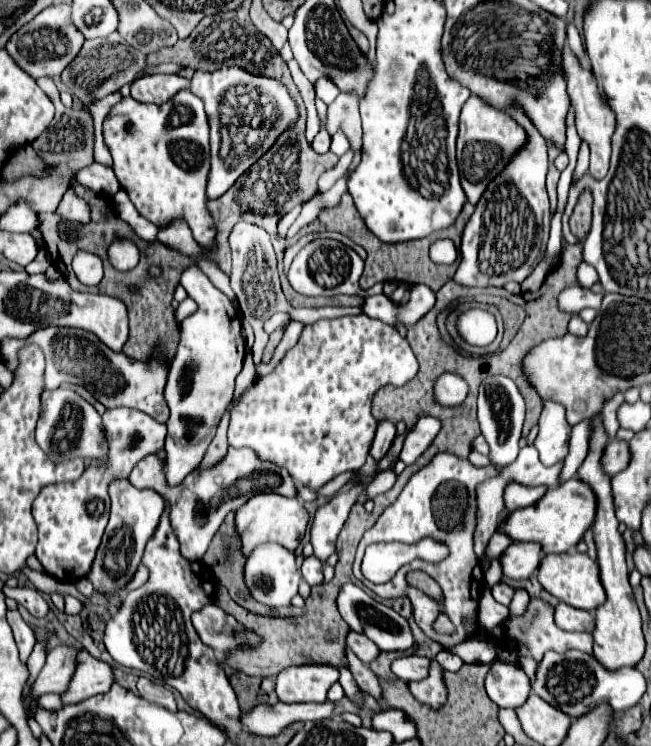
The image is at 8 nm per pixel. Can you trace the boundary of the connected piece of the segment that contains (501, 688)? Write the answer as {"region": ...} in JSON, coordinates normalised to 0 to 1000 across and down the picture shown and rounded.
{"region":[[[757,885],[745,909],[745,925],[763,946],[794,949],[810,938],[816,917],[794,890]]]}

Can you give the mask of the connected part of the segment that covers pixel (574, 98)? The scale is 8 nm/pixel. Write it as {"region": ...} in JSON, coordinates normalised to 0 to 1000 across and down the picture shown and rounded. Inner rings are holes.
{"region":[[[874,67],[862,70],[862,88],[865,88],[868,110],[871,110],[871,126],[874,126],[880,147],[883,147],[886,180],[889,180],[889,185],[896,190],[905,193],[905,201],[908,201],[905,233],[914,241],[923,241],[932,233],[932,228],[935,228],[935,204],[939,204],[939,182],[942,182],[942,174],[945,174],[945,153],[929,139],[926,129],[920,126],[917,107],[911,102],[911,97],[905,91],[899,91],[880,70],[874,70]]]}

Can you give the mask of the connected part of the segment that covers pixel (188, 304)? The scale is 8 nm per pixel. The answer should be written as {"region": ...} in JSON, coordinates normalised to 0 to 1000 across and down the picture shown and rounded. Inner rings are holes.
{"region":[[[287,399],[284,405],[278,405],[275,410],[272,410],[272,416],[269,416],[269,426],[272,426],[272,434],[278,434],[281,432],[281,426],[284,424],[290,424],[290,421],[296,421],[296,416],[300,416],[300,405],[293,402],[293,399]]]}

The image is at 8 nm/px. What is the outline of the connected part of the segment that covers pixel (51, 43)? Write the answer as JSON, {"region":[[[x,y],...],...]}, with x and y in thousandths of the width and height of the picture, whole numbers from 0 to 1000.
{"region":[[[81,5],[60,16],[45,32],[29,38],[11,56],[11,70],[23,80],[29,91],[35,91],[45,102],[91,102],[97,91],[118,75],[127,62],[127,48],[106,32],[106,5]]]}

